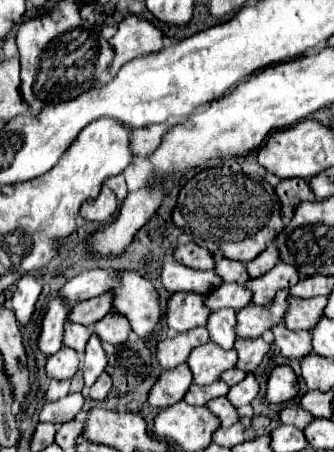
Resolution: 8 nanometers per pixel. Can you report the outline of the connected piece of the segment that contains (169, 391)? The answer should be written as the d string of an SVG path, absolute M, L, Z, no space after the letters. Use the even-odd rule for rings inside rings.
M185 363L175 369L163 371L163 375L157 379L157 383L153 385L153 389L149 393L149 405L165 409L165 407L181 401L185 397L185 393L189 391L191 383L193 383L193 375Z

